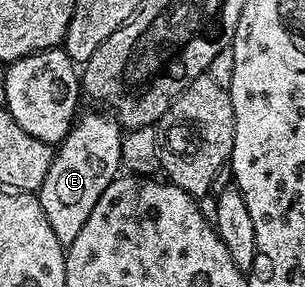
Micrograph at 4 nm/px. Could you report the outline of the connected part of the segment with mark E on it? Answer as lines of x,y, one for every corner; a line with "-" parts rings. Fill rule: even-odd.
81,113
72,123
72,131
55,147
50,172
46,172
46,180
42,180
38,191
42,212
46,212
46,220
50,220
50,228
54,228
54,236
58,236
58,240
64,247
74,244
74,239
78,237
78,232
82,232
82,227
86,224
90,212
94,212
94,204
98,204
98,196
106,192
108,185
122,170
120,164
122,127
111,113
100,113
104,114

